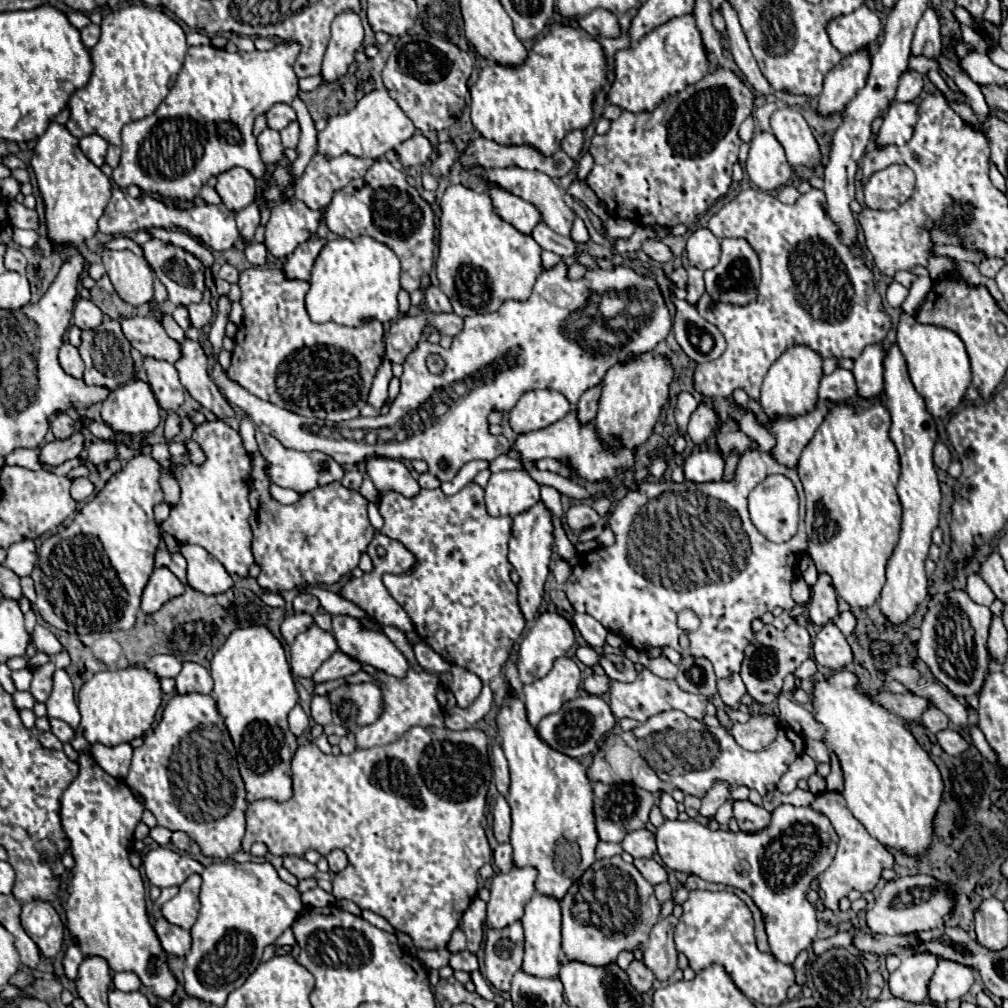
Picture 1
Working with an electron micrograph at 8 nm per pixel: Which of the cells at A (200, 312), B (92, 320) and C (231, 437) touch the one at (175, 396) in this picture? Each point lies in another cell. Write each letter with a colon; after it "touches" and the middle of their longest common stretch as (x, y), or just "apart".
A: apart
B: apart
C: apart

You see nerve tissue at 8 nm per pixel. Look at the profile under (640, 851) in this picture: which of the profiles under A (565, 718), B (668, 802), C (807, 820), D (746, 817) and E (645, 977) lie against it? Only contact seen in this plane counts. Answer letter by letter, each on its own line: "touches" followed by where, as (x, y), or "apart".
A: apart
B: apart
C: touches (656, 844)
D: apart
E: apart

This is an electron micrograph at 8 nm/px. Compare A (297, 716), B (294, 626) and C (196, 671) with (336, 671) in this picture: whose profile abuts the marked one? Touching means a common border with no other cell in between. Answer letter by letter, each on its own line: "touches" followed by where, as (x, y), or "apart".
A: apart
B: apart
C: apart

